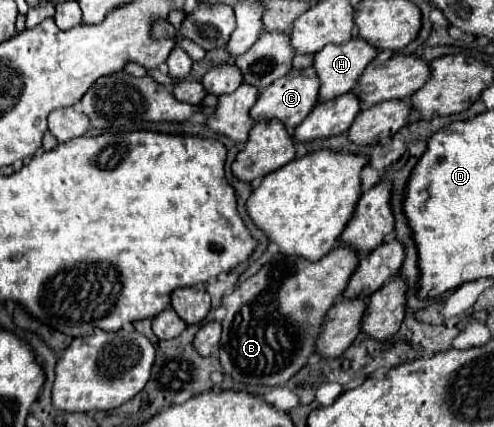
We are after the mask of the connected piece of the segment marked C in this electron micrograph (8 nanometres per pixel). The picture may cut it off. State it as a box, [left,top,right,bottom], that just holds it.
[252,68,320,132]

